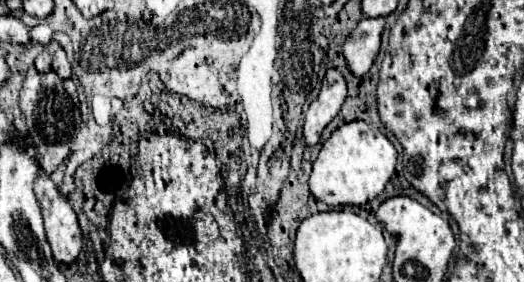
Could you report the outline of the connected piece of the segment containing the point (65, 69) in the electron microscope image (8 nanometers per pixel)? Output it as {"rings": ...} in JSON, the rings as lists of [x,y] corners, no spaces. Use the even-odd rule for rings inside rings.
{"rings":[[[61,46],[57,48],[57,52],[55,52],[55,56],[53,56],[51,68],[53,68],[61,78],[71,78],[71,64],[69,64],[69,60],[67,60],[67,56],[65,56],[65,50],[63,50]]]}

